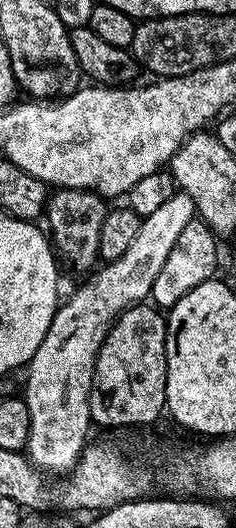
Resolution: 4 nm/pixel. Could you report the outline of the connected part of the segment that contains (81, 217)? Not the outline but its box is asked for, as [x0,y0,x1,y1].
[44,188,107,274]

